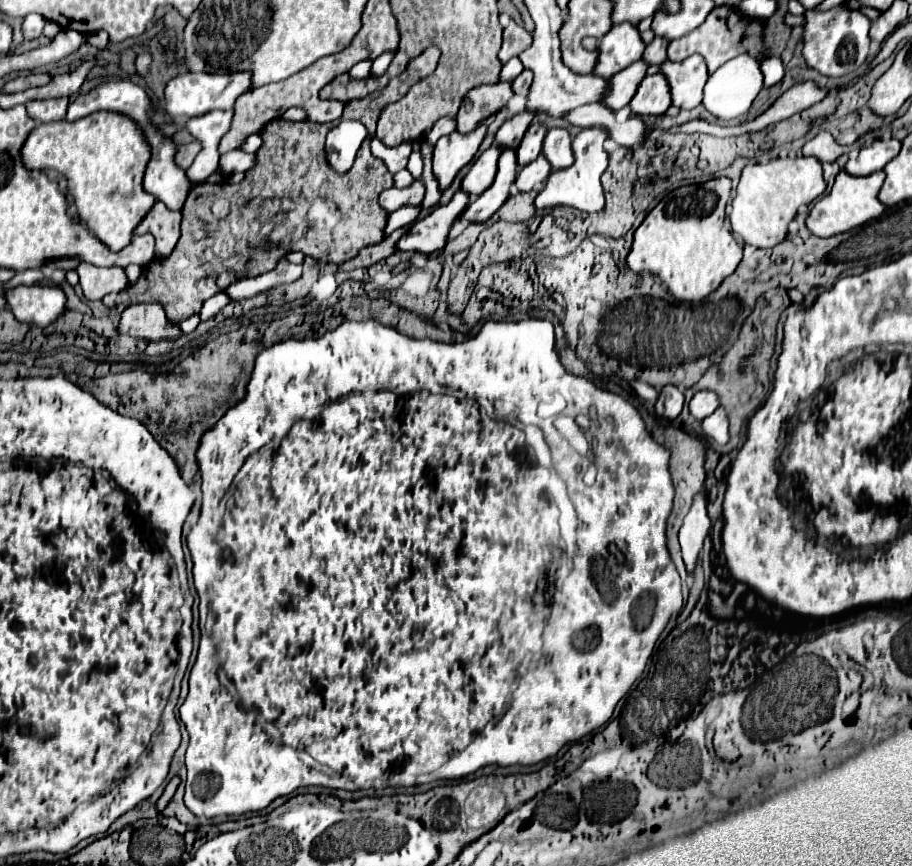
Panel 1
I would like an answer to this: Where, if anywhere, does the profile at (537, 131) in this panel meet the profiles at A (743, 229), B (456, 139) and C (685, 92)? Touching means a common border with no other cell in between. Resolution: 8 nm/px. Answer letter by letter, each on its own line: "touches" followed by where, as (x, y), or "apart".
A: apart
B: apart
C: apart

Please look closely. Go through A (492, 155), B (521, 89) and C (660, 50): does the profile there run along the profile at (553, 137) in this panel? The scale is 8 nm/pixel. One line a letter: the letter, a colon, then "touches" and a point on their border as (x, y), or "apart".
A: apart
B: apart
C: apart

